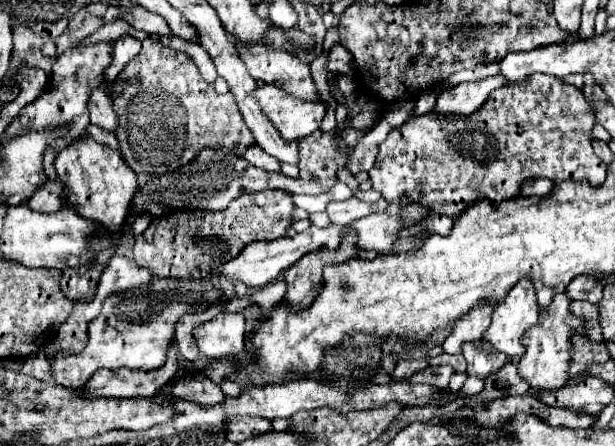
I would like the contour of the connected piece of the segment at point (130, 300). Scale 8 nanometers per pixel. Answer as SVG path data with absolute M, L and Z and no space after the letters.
M153 278L135 292L111 296L101 314L89 324L89 342L79 354L57 354L49 360L49 376L67 388L85 388L95 370L155 370L163 366L167 344L175 340L175 322L187 312L187 300L199 292L209 300L219 300L219 288L199 288L195 280L159 280Z

